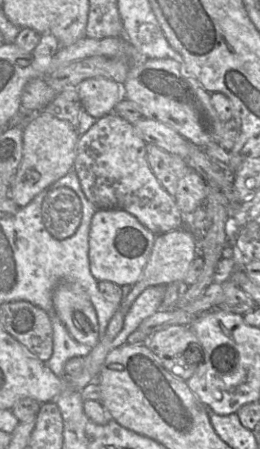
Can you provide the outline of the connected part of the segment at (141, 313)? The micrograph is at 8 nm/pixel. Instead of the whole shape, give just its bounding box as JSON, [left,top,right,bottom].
[112,285,166,349]

